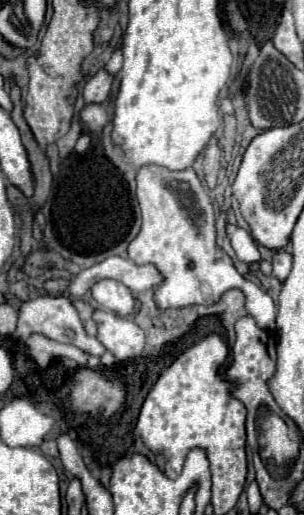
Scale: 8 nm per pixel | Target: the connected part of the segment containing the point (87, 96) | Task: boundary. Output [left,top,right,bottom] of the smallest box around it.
[83,71,113,105]

